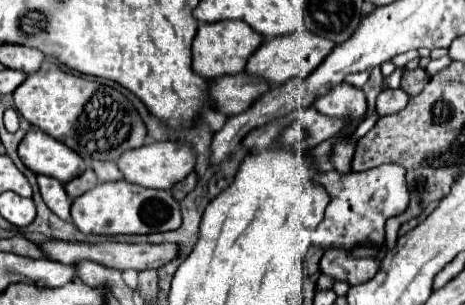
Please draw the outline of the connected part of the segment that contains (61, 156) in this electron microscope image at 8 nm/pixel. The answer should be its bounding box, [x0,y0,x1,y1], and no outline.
[18,129,86,183]

